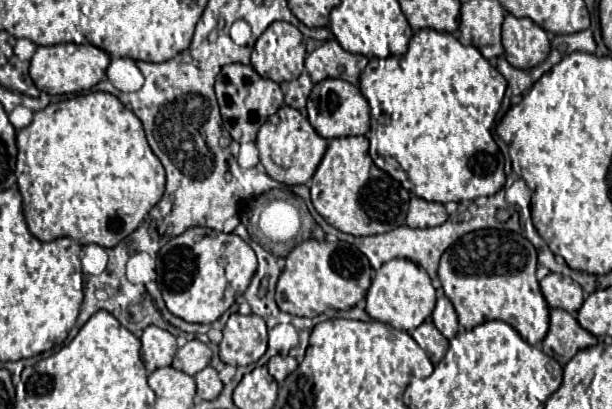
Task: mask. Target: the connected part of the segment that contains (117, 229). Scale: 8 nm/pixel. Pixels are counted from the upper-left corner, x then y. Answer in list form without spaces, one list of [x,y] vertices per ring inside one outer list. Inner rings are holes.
[[[90,92],[48,104],[44,110],[36,112],[32,124],[24,128],[24,146],[22,132],[16,134],[16,140],[16,176],[26,224],[42,242],[68,236],[80,244],[112,248],[138,228],[164,194],[164,168],[150,150],[140,120],[112,94]]]

